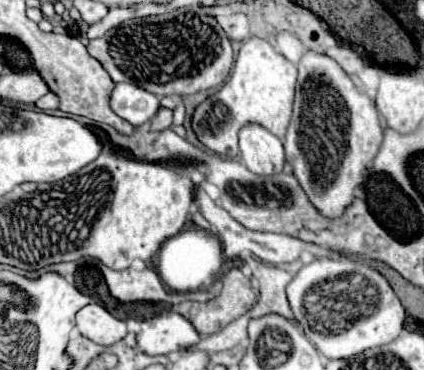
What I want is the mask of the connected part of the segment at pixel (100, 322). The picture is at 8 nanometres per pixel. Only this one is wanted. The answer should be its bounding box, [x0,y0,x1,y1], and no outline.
[75,302,127,346]

